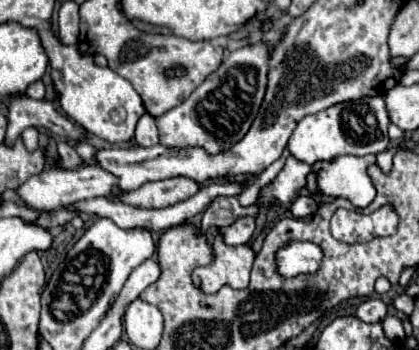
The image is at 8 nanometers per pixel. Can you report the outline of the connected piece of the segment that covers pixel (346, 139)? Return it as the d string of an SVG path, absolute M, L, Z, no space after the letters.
M383 96L341 102L317 114L305 116L291 134L287 148L295 158L307 164L313 164L315 160L329 160L341 154L353 154L353 156L379 154L385 152L389 146L387 126L389 126L389 116L385 110Z

